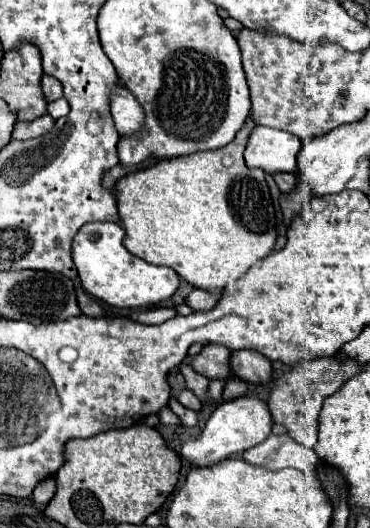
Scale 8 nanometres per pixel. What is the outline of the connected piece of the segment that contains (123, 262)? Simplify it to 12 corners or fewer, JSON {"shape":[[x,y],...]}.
{"shape":[[119,223],[73,239],[85,291],[113,307],[171,299],[179,275],[135,257]]}

